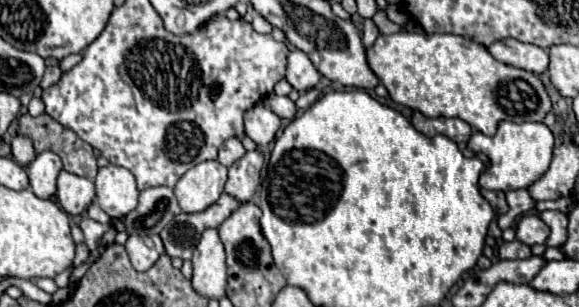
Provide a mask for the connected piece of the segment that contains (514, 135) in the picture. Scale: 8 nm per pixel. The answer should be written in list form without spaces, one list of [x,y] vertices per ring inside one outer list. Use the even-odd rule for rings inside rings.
[[[500,122],[498,132],[494,136],[486,136],[482,132],[474,132],[468,140],[468,148],[472,152],[482,152],[490,158],[490,168],[480,176],[480,186],[486,190],[518,190],[534,184],[548,170],[552,160],[554,136],[544,122]]]

